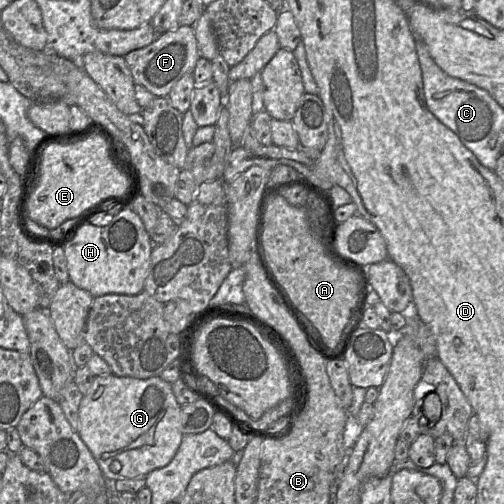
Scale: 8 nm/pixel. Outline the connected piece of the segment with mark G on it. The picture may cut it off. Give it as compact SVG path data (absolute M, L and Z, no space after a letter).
M114 374L95 376L79 405L78 434L110 483L125 478L146 477L151 471L168 465L181 444L184 435L181 405L174 396L171 383L160 376L146 379Z

